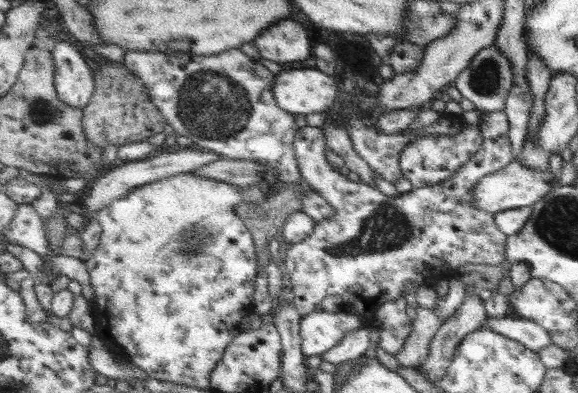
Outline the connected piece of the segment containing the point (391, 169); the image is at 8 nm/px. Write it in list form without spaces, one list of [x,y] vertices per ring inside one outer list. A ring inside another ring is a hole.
[[[445,111],[439,113],[439,119],[437,119],[435,123],[431,123],[429,127],[415,129],[415,131],[405,129],[405,131],[395,133],[395,135],[383,135],[383,133],[377,133],[377,129],[373,129],[373,127],[365,127],[363,121],[361,121],[361,117],[357,117],[357,115],[349,115],[349,119],[345,121],[345,125],[347,125],[347,135],[349,135],[351,143],[353,143],[355,153],[369,165],[369,169],[371,169],[373,173],[377,173],[383,181],[391,183],[393,187],[397,185],[399,179],[405,179],[405,175],[403,175],[401,167],[399,167],[399,157],[401,157],[401,151],[403,151],[409,143],[415,143],[415,141],[421,139],[421,137],[433,137],[433,135],[453,137],[453,135],[457,135],[461,129],[465,129],[465,125],[463,125],[463,121],[461,121],[459,115],[449,115],[449,113],[445,113]]]

